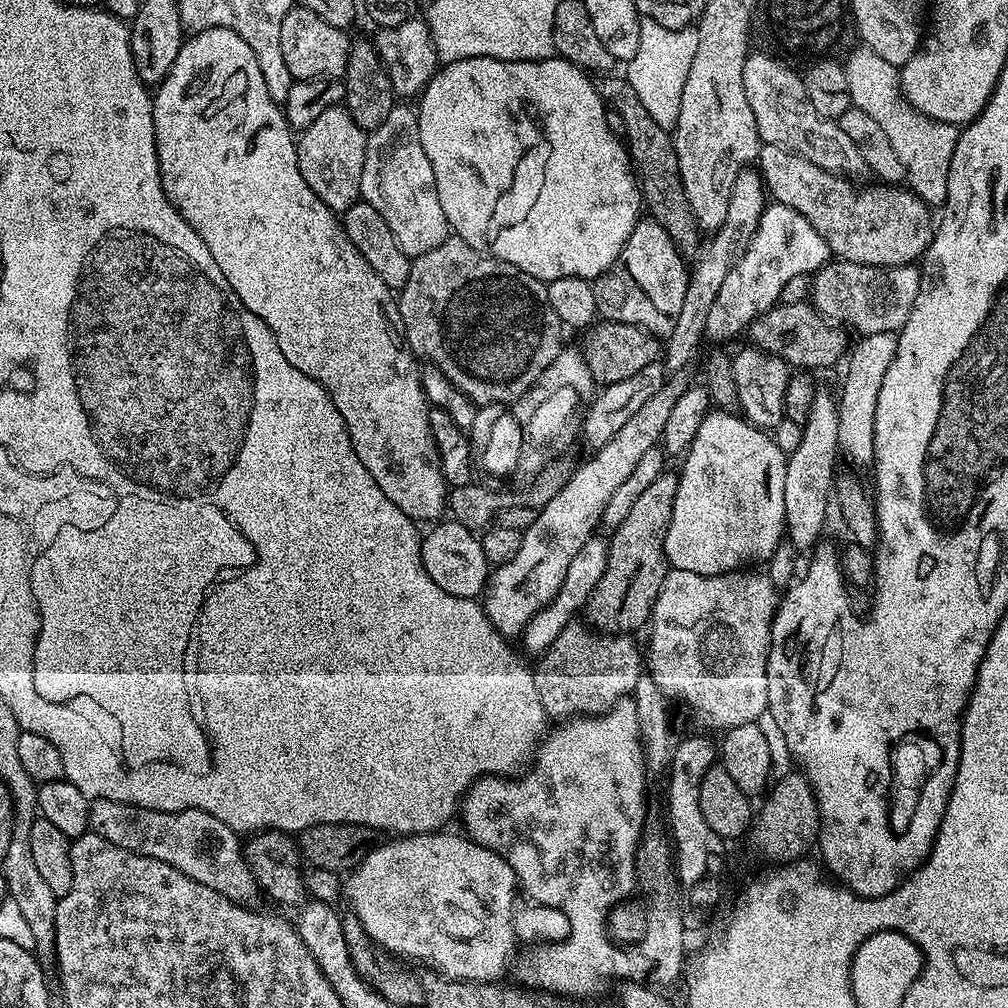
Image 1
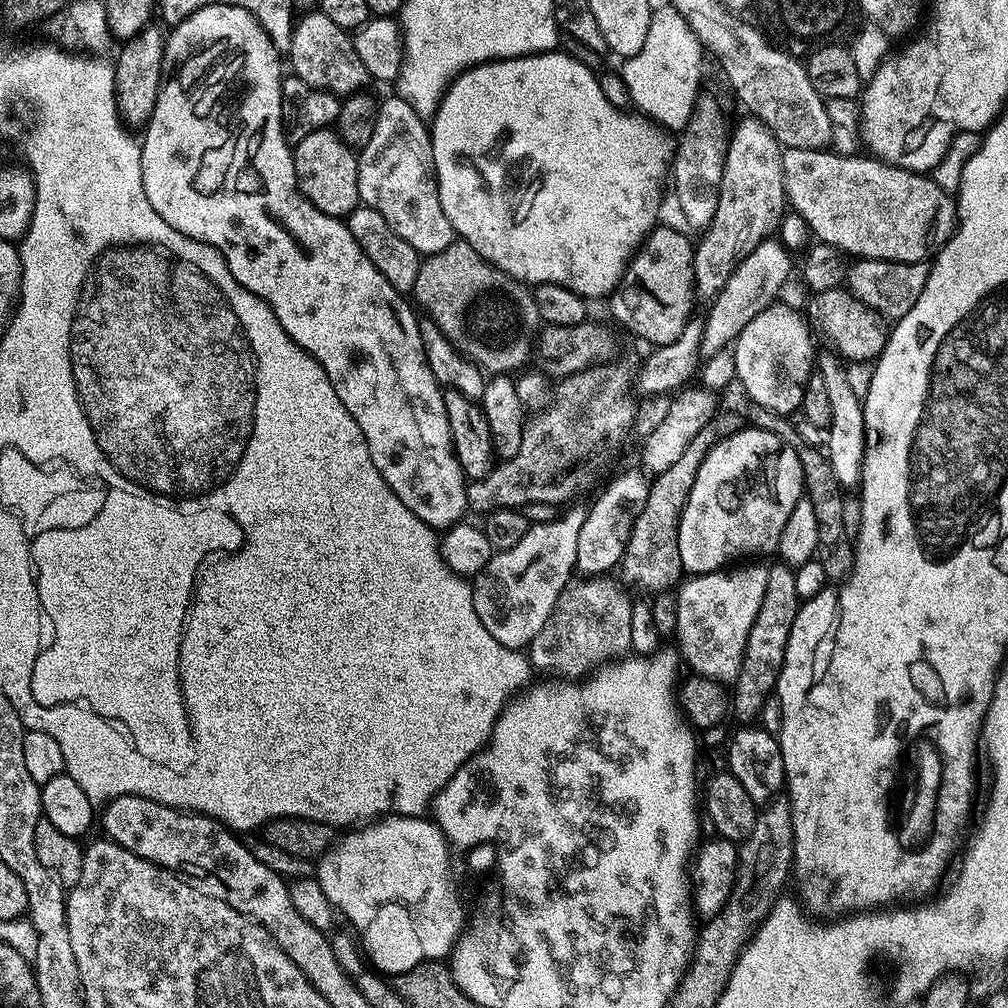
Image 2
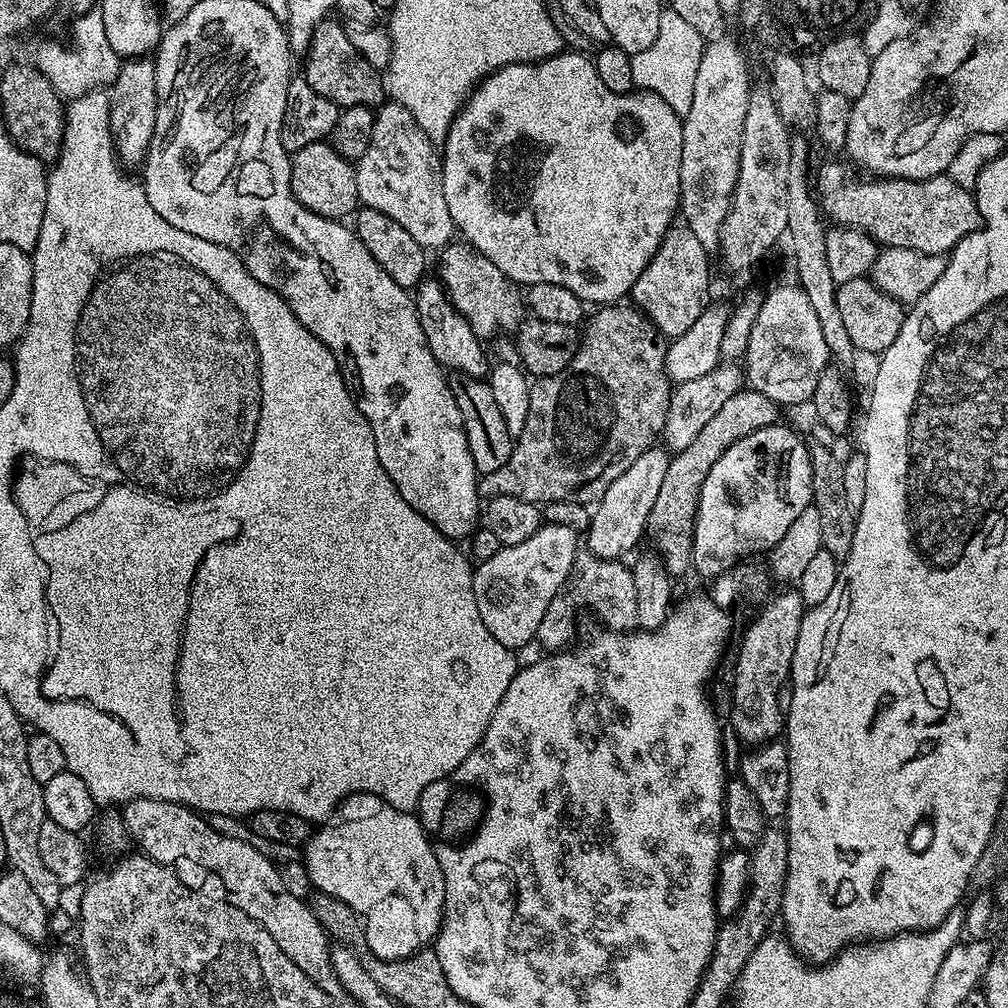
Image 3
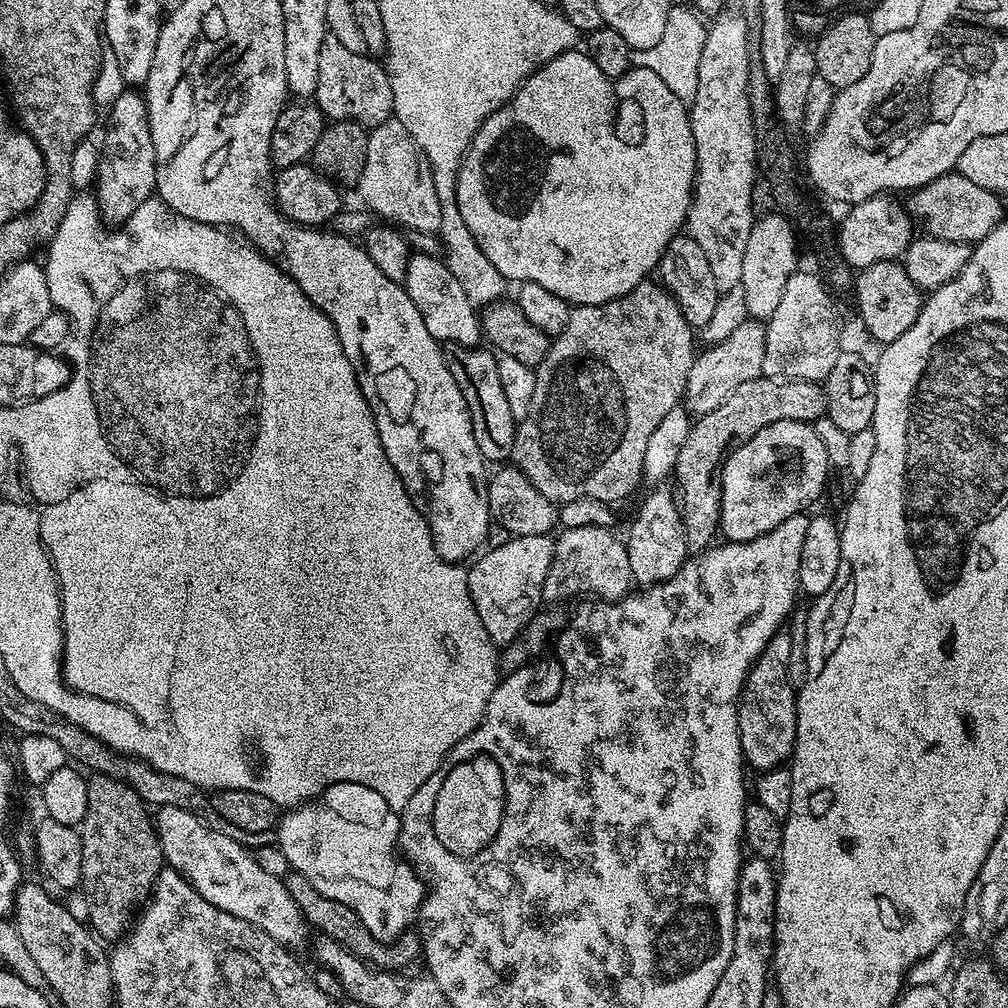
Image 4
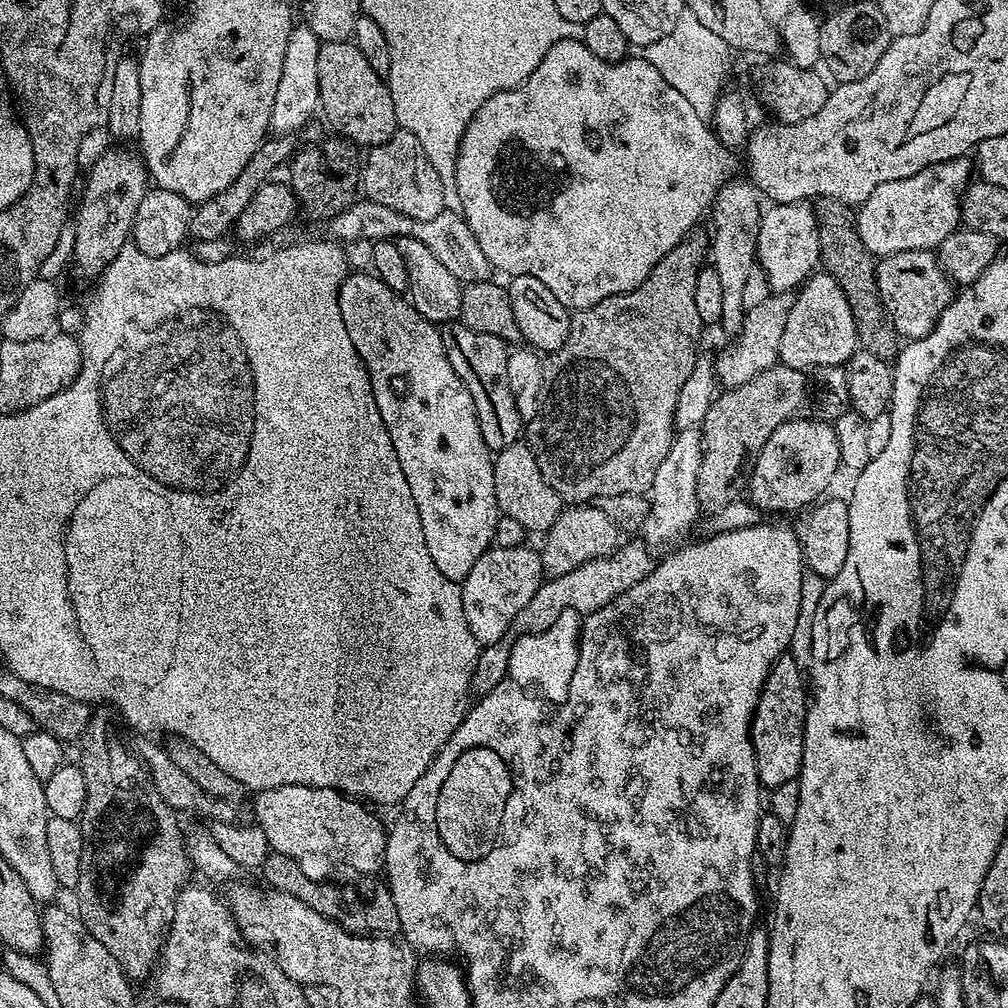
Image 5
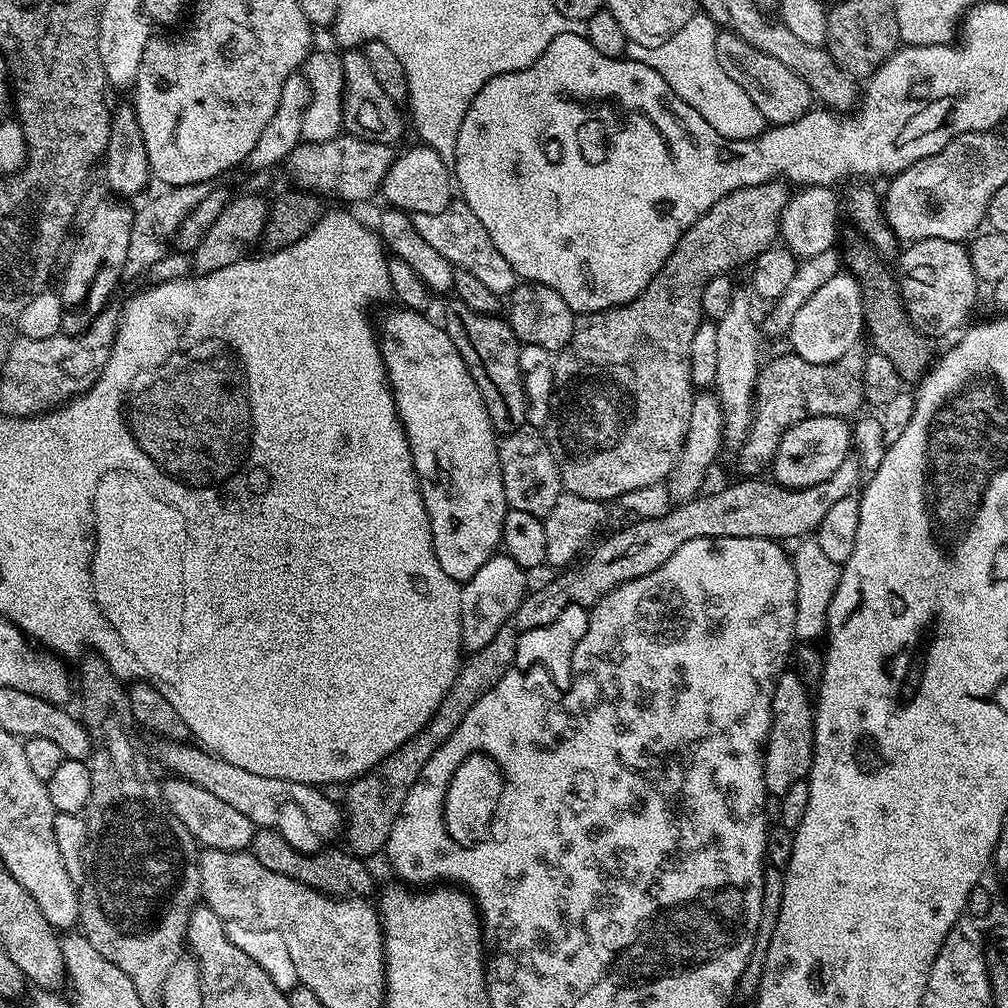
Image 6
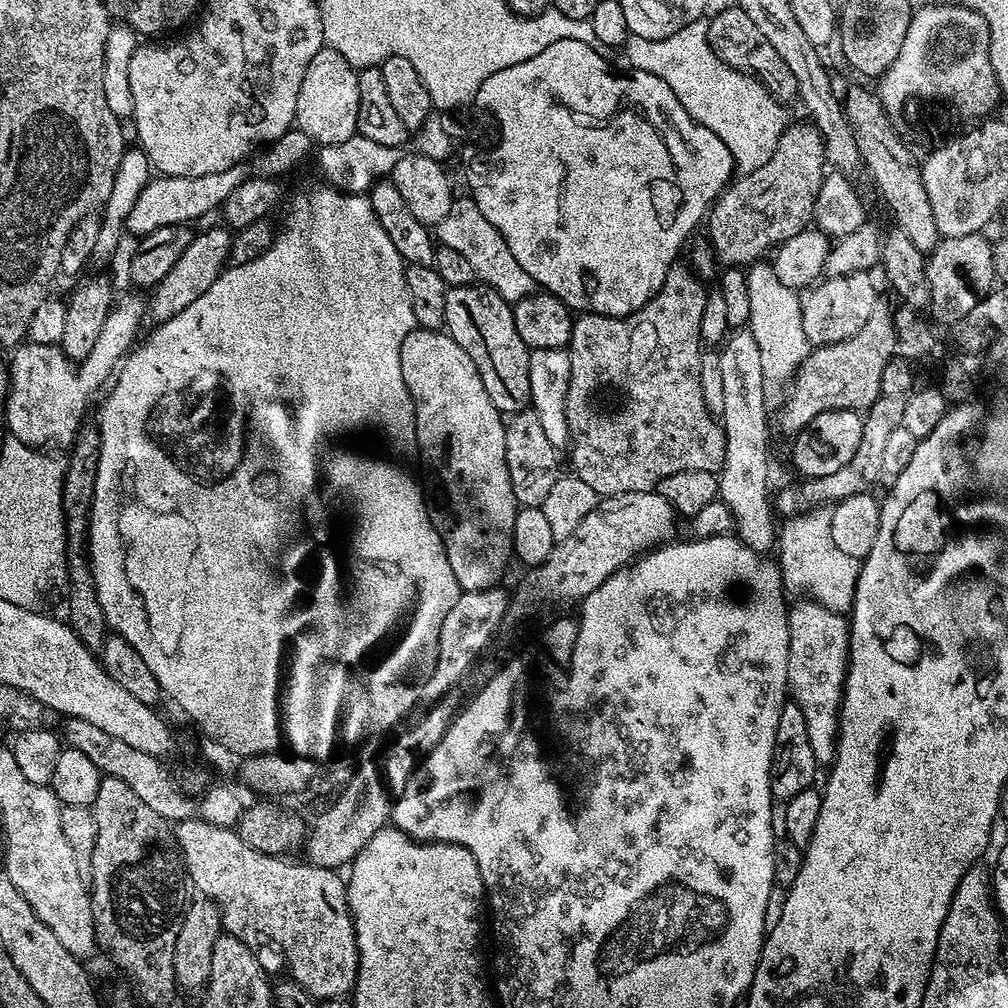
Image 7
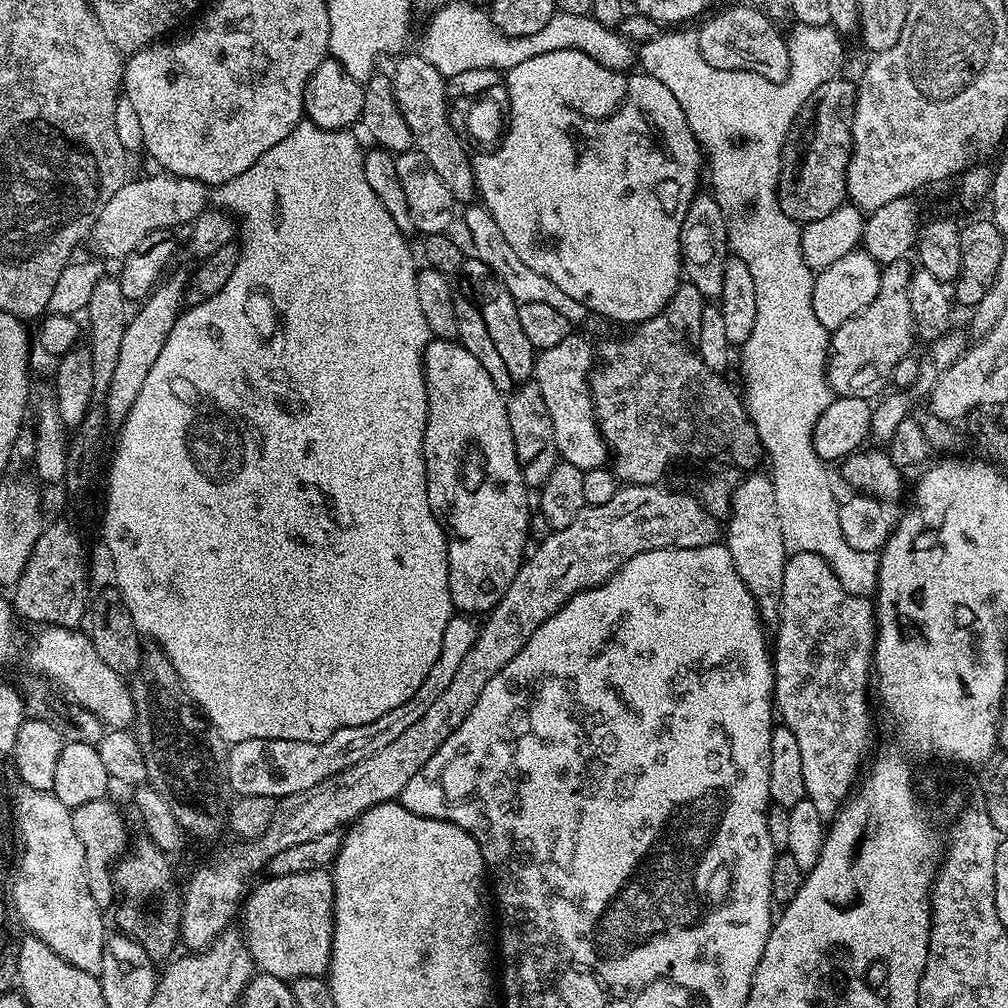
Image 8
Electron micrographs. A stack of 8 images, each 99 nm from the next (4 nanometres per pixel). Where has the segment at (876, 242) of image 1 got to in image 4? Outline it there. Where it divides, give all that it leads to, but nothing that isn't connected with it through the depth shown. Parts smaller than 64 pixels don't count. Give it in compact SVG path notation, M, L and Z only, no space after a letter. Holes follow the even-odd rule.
M957 170L934 178L929 184L915 189L908 198L906 208L912 220L916 222L921 220L924 223L923 231L927 235L946 242L975 245L982 238L986 238L986 234L990 234L994 226L998 226L1006 216L1004 204L1000 201L1003 199L996 192L970 182Z

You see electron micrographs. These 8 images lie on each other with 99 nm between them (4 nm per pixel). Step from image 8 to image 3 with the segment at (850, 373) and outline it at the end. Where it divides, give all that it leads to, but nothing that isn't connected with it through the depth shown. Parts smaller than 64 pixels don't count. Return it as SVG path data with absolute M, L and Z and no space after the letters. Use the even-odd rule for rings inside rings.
M743 387L734 394L734 398L726 398L726 402L698 430L694 442L686 446L686 450L675 453L669 459L666 479L662 482L662 490L658 490L658 498L654 502L654 510L650 510L647 539L656 543L658 559L672 578L677 578L684 571L692 568L692 539L694 538L694 522L698 514L698 498L702 494L702 482L706 482L706 474L742 438L754 434L754 430L762 430L766 426L777 423L781 419L781 409L766 394L756 392L750 387Z

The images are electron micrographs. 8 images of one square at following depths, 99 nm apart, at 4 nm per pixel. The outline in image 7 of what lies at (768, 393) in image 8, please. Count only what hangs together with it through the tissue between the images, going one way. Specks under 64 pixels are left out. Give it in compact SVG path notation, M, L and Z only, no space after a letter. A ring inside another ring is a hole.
M701 18L690 22L690 26L682 26L678 34L670 34L670 38L638 38L629 35L622 49L623 55L628 55L629 65L642 70L646 74L654 74L654 78L662 78L670 90L674 90L678 102L706 130L714 130L722 142L726 142L726 150L730 150L732 163L737 173L743 174L758 170L766 162L770 162L770 154L778 146L778 138L784 133L790 117L784 113L785 105L764 89L759 80L737 70L722 66L716 56L716 51L708 46L708 20ZM757 262L747 269L746 275L750 286L750 318L746 328L754 334L754 342L758 342L758 351L762 354L765 389L787 389L810 351L806 330L802 330L804 305L797 289L778 282L771 263ZM812 506L800 513L785 519L778 528L778 563L780 577L784 580L785 593L796 595L796 598L814 600L816 603L826 606L826 610L841 614L851 613L854 600L854 590L858 582L861 561L838 550L831 534L832 508L828 506Z

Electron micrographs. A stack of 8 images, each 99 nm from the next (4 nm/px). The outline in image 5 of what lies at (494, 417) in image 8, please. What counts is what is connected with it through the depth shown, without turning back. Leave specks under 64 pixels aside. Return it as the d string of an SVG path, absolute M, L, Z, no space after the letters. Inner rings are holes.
M371 271L355 272L345 276L343 284L340 285L340 313L342 322L346 322L346 334L350 334L350 342L354 342L354 350L358 350L362 362L368 367L374 402L378 406L378 414L382 414L382 422L386 422L390 442L394 442L394 454L398 454L402 474L406 474L406 482L410 482L410 494L414 494L414 502L418 506L418 518L422 518L422 534L426 534L426 546L430 549L430 558L434 558L434 566L438 566L438 570L442 570L446 578L463 582L470 574L470 570L474 570L474 562L478 562L478 558L482 558L482 554L493 547L495 527L498 526L498 520L502 515L494 492L494 466L492 465L494 453L482 438L482 430L478 426L478 414L474 410L474 398L470 398L470 390L466 390L462 378L458 378L458 374L454 374L454 366L450 366L450 358L446 356L446 346L440 337L440 328L431 320L422 318L422 314L418 314L418 310L412 305L411 299L390 290L390 286L386 286L386 282L382 282Z

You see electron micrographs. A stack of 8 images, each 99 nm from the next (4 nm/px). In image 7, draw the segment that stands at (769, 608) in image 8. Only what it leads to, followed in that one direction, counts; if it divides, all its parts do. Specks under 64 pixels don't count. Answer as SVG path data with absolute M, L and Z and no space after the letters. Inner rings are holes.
M736 330L725 339L722 347L719 349L720 365L722 366L722 391L723 391L723 405L722 405L722 423L724 425L724 437L726 438L726 458L724 459L724 467L718 473L719 479L719 499L724 501L724 505L728 507L732 514L732 523L734 525L735 535L746 546L759 552L761 554L768 554L777 547L778 544L778 516L774 511L774 500L770 495L768 496L768 396L764 386L764 379L762 378L762 354L758 351L758 342L754 342L754 334L747 330Z

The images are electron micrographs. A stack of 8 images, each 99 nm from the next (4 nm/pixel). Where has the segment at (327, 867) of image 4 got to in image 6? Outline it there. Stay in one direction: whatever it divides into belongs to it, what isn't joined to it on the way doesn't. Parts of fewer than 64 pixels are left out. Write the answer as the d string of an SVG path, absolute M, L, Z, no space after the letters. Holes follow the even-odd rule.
M161 739L156 748L156 756L161 764L170 768L175 777L194 782L202 790L210 790L222 802L234 806L241 814L246 814L257 829L269 828L297 850L305 854L318 852L329 847L328 844L342 832L342 808L327 796L327 791L310 784L299 784L282 778L262 778L262 774L250 774L242 766L230 766L222 758L192 742Z

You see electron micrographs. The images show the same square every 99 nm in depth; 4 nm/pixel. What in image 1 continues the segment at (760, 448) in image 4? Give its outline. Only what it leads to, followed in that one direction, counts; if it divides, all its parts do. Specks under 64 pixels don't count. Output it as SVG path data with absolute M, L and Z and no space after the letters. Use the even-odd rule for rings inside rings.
M721 410L709 411L706 418L702 418L702 426L698 426L698 434L694 434L694 442L689 446L683 457L684 469L679 469L678 494L674 498L674 514L670 518L670 526L666 530L664 553L669 565L678 570L690 570L690 574L703 576L721 576L723 572L739 572L751 569L753 566L763 565L771 560L774 550L786 536L786 466L788 456L778 447L775 439L765 429L749 424L747 420L731 412Z

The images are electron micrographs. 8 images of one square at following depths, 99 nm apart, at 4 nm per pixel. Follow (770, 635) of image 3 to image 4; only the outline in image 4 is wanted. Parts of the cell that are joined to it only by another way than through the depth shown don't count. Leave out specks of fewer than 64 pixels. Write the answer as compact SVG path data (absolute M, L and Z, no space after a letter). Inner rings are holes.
M781 630L766 642L762 654L753 662L740 691L740 709L738 710L738 738L742 742L744 763L749 769L756 768L757 773L769 772L787 765L792 758L796 745L796 697L797 689L790 686L790 646L792 633Z

